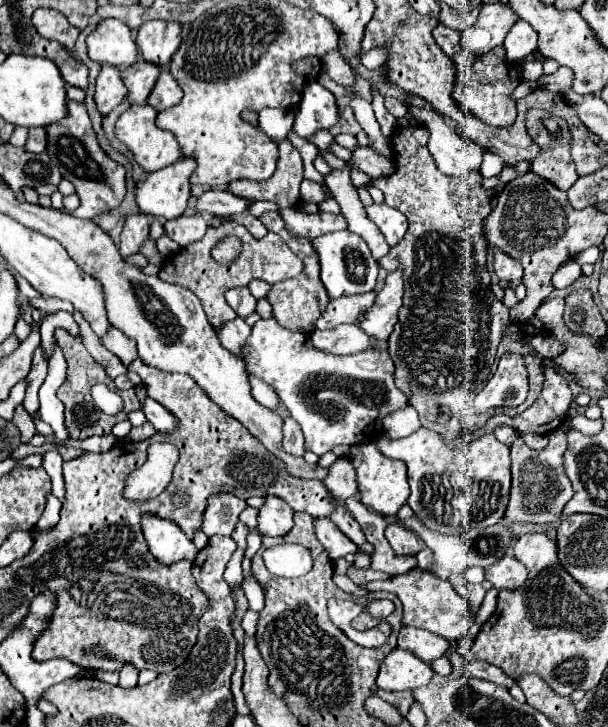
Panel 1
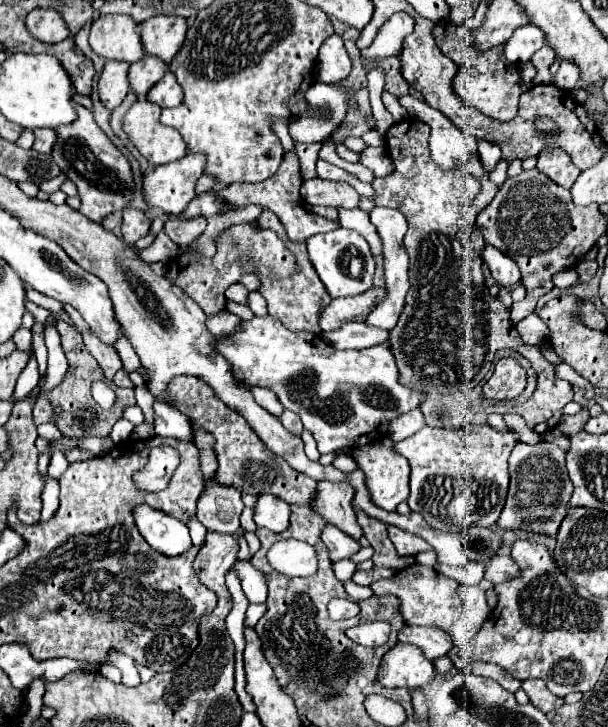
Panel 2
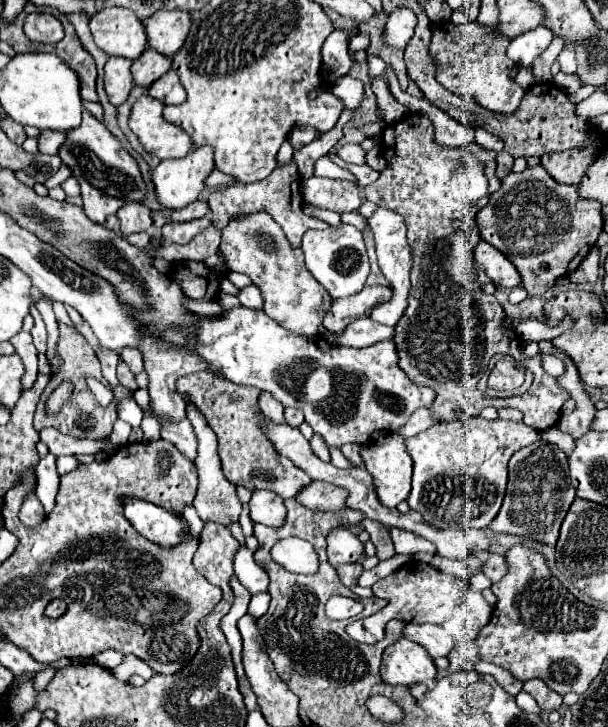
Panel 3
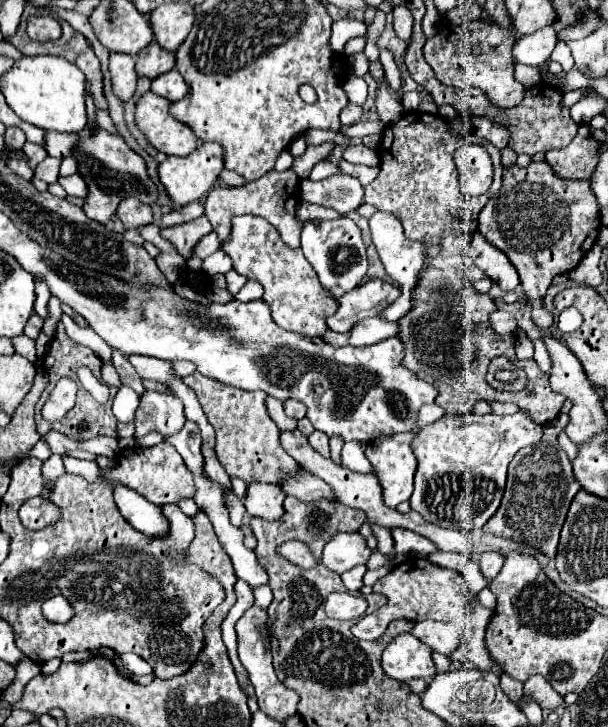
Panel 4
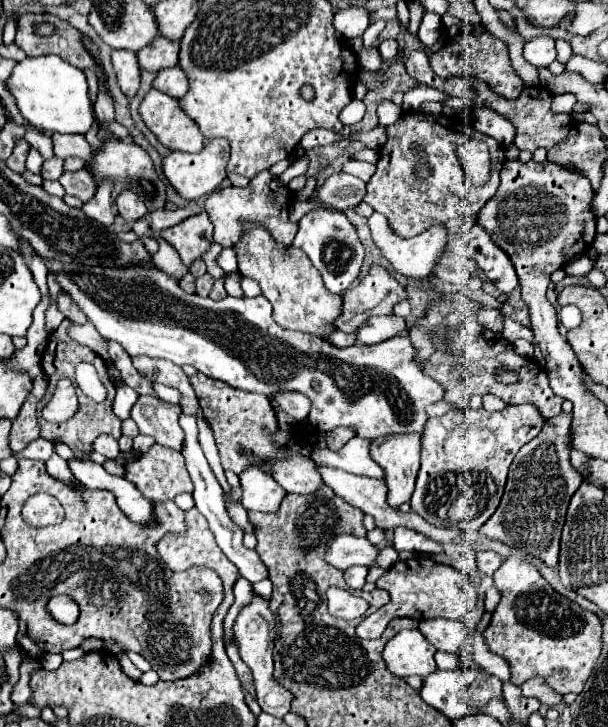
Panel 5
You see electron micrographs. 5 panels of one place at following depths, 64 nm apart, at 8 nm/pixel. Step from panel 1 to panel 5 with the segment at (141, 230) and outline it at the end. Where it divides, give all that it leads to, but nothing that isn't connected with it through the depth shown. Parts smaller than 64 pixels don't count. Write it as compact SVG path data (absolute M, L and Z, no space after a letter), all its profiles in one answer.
M122 192L116 200L118 206L118 214L128 220L128 222L136 222L140 218L144 218L148 214L148 208L144 206L144 202L140 202L140 198L134 192Z

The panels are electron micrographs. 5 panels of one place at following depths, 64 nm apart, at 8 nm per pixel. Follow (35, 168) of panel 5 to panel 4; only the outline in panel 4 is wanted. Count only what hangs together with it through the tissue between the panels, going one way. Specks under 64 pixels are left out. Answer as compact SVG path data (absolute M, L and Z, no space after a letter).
M26 142L22 150L24 150L24 154L30 158L30 164L32 164L32 166L36 166L36 164L38 164L38 160L46 158L46 152L44 152L44 148L42 148L40 144L32 144L32 142Z

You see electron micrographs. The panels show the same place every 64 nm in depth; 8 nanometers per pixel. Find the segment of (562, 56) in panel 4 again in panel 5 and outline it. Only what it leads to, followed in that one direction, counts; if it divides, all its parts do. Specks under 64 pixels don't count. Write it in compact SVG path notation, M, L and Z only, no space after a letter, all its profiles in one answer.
M558 40L558 42L556 42L556 60L562 62L562 64L566 64L566 62L570 60L570 56L572 56L570 44L564 42L564 40Z

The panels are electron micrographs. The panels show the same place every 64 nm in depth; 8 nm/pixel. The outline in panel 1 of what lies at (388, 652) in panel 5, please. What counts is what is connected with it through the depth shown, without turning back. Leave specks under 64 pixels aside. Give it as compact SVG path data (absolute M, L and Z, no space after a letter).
M394 648L382 662L376 684L380 690L396 692L396 690L414 690L426 686L434 676L432 668L416 658L414 654Z

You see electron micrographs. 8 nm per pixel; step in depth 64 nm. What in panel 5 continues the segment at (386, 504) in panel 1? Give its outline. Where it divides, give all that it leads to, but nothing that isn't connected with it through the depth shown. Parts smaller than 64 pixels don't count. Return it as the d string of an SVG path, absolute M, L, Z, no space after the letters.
M420 434L376 438L370 442L370 458L384 470L388 504L398 508L408 502L420 466Z

